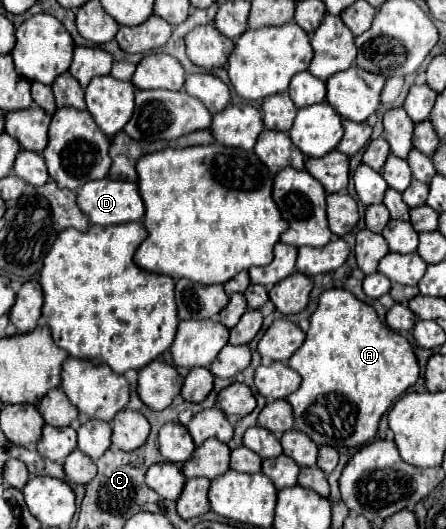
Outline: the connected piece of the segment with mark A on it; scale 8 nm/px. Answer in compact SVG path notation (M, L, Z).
M342 288L324 290L318 302L318 310L310 318L310 328L300 350L288 360L288 366L302 376L302 386L288 396L294 408L294 428L308 434L318 446L362 446L374 438L382 414L416 384L420 376L418 358L410 342L380 322L376 310L358 300L352 292Z

